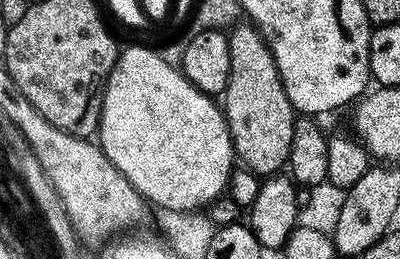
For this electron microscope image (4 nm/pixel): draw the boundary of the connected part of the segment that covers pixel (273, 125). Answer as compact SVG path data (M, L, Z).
M237 23L228 32L228 45L230 78L222 93L222 107L235 159L258 177L277 175L288 163L297 113L286 94L272 53L251 23Z

